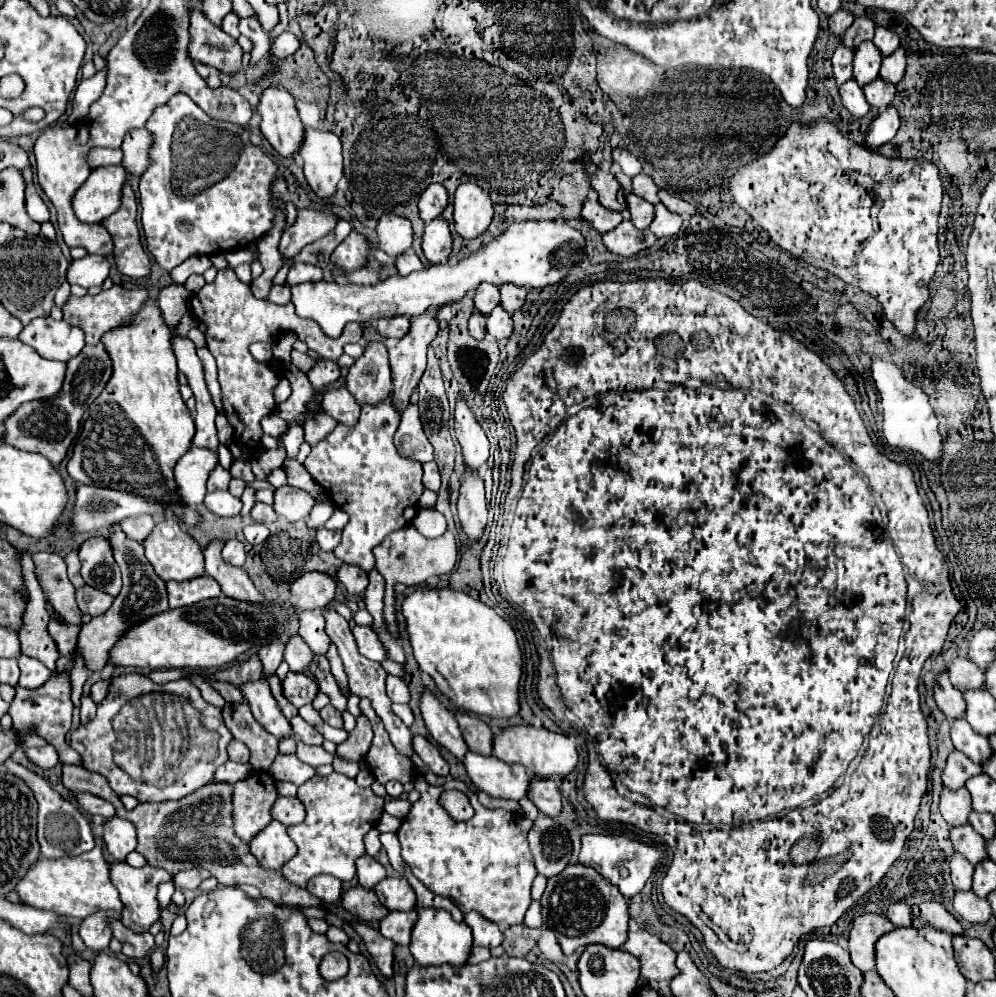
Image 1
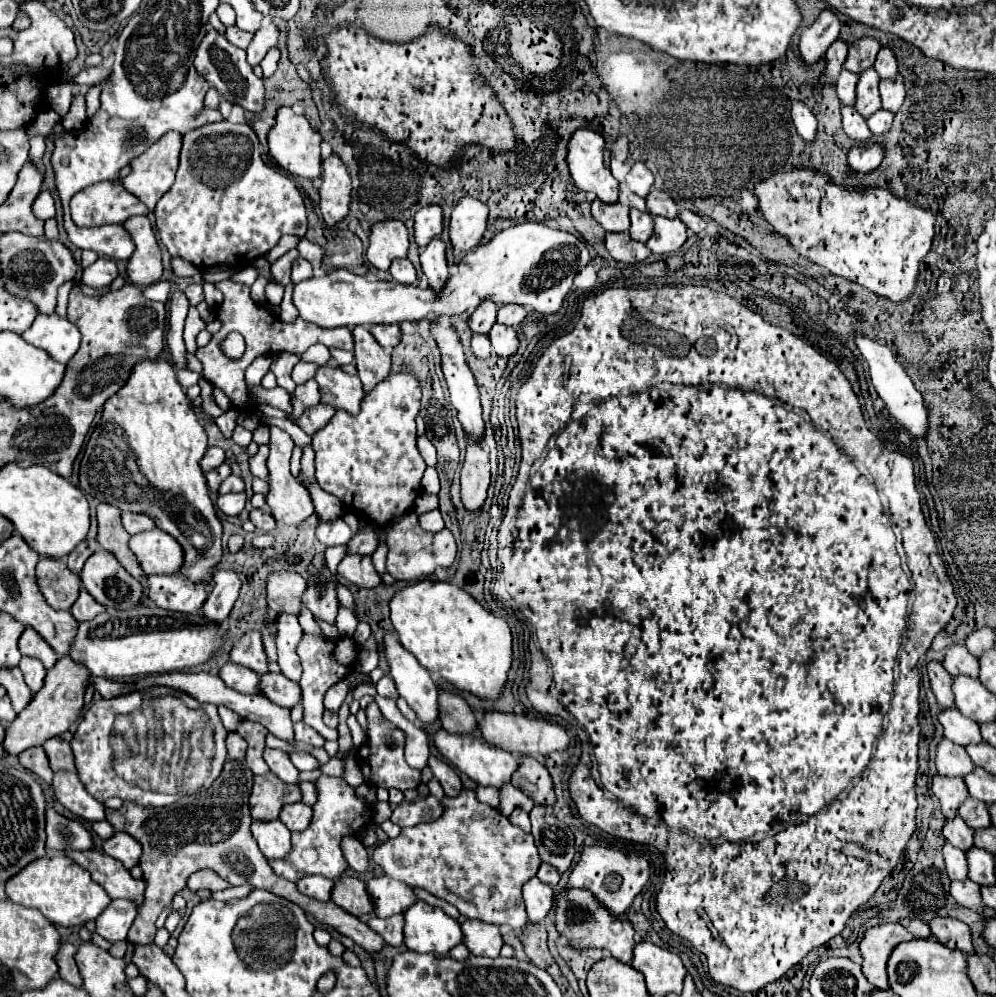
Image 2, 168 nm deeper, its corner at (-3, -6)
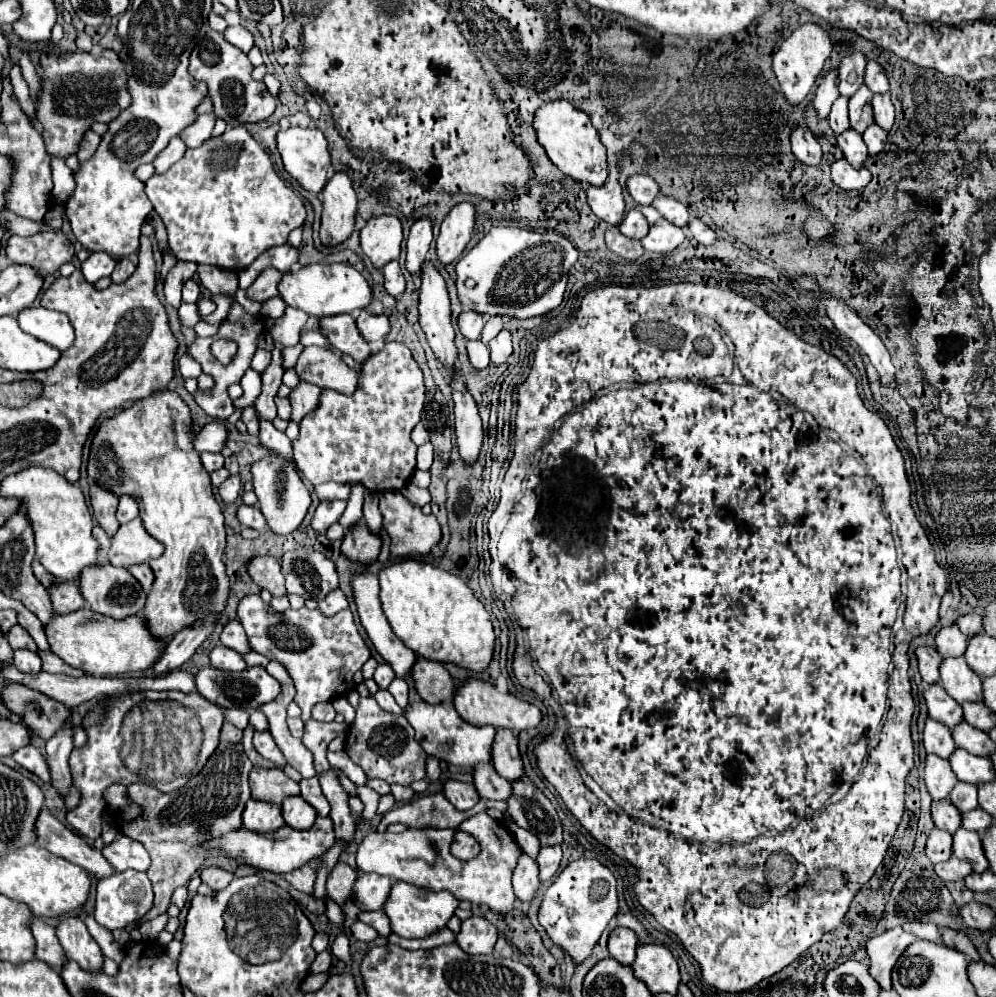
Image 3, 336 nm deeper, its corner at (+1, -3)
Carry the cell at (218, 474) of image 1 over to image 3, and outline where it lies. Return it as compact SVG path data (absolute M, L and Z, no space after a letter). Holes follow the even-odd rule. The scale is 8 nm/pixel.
M201 453L201 463L207 471L215 471L223 467L223 455L221 453Z

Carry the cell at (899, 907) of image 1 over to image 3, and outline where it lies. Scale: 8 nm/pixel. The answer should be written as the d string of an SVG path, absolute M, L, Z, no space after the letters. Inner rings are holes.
M910 921L903 924L903 929L915 935L917 939L925 939L925 941L937 941L937 943L941 943L941 931L939 931L939 927L937 925L933 925L933 923L924 923L920 921Z

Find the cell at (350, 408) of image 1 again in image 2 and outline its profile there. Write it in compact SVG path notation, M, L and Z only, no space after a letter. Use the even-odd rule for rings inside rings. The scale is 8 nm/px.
M327 362L317 370L315 380L319 384L321 402L341 408L353 416L359 414L359 404L365 392L357 376L349 376L341 368L335 368L331 362Z

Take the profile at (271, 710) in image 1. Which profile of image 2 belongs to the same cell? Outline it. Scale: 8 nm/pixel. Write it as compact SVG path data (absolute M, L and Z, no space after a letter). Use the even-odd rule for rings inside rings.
M229 662L229 664L225 664L225 666L221 668L219 676L221 676L223 682L225 682L227 686L231 686L233 690L237 690L237 692L241 692L241 694L255 694L255 696L259 696L259 690L261 690L261 686L259 686L259 676L257 676L253 670Z

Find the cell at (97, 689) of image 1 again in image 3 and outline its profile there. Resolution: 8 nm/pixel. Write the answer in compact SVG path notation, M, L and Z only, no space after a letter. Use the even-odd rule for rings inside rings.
M38 650L38 655L42 660L42 670L48 673L65 674L68 676L79 677L84 675L80 669L72 668L61 660L53 652Z

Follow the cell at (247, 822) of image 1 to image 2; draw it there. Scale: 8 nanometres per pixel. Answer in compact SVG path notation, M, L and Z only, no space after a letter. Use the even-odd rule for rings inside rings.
M271 772L263 776L255 776L251 798L249 798L251 818L261 820L261 822L277 820L281 808L285 804L299 802L299 798L301 798L299 786L285 784Z

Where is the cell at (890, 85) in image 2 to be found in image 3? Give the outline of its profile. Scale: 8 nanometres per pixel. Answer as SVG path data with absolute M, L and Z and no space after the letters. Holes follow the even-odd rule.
M889 93L873 97L873 117L875 117L875 123L881 125L881 129L891 131L893 119L895 119L895 111L893 111L893 103L889 99Z

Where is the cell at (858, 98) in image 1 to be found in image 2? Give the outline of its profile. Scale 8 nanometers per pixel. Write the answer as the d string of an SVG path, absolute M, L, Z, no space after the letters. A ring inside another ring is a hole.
M843 106L841 108L841 114L843 114L843 130L845 130L845 134L849 138L865 144L871 138L867 120L861 118L861 114L857 114L855 106Z

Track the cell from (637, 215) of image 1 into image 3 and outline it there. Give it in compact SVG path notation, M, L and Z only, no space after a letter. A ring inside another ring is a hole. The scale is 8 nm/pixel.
M633 209L619 223L619 231L629 239L643 239L649 231L649 223L647 223L647 219L643 217L643 213L639 209Z

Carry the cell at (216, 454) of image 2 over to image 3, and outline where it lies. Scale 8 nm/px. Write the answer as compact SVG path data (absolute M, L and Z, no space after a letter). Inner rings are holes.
M211 421L211 423L205 423L195 439L193 439L193 447L201 453L201 451L211 451L211 453L217 453L225 447L227 443L227 437L229 437L229 427L225 421Z

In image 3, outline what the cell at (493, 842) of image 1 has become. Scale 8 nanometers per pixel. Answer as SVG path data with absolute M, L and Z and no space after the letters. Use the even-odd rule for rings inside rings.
M479 813L465 819L457 829L407 829L403 833L369 833L357 847L357 869L365 873L385 875L391 881L407 881L433 891L451 891L459 901L471 901L473 905L487 905L493 911L507 913L515 907L515 895L511 887L511 873L517 865L521 847L513 839L501 821L491 819L487 813ZM465 831L477 839L481 853L475 859L461 861L451 855L453 835ZM437 843L437 849L431 845Z

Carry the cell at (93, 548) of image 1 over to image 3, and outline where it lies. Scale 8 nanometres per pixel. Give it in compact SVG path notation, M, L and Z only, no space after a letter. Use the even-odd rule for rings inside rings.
M109 563L99 567L87 567L81 573L79 587L81 595L87 601L87 607L99 615L109 615L111 619L125 619L131 615L139 615L147 601L147 593L143 591L141 583L137 583L137 579L133 579L133 575L127 569L113 567Z

